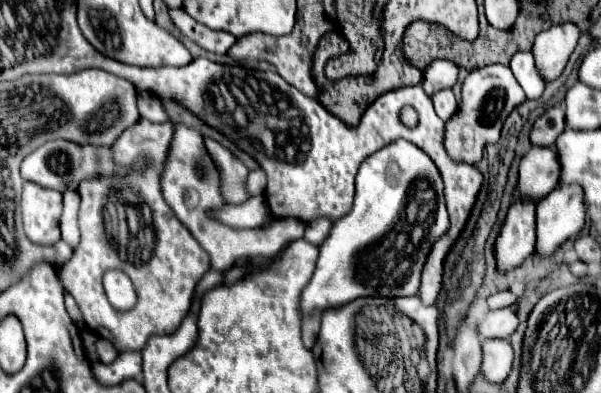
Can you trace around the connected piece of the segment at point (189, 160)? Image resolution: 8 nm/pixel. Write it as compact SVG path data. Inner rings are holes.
M177 122L173 126L173 142L169 146L165 168L159 178L161 192L175 216L191 230L193 238L207 250L213 270L229 270L237 264L237 260L247 260L251 256L274 257L284 246L303 237L305 222L301 222L299 218L273 218L271 224L265 228L233 229L219 222L217 218L209 216L209 212L221 210L225 206L225 200L221 196L219 170L211 160L209 152L205 150L203 136L195 128L183 122Z

